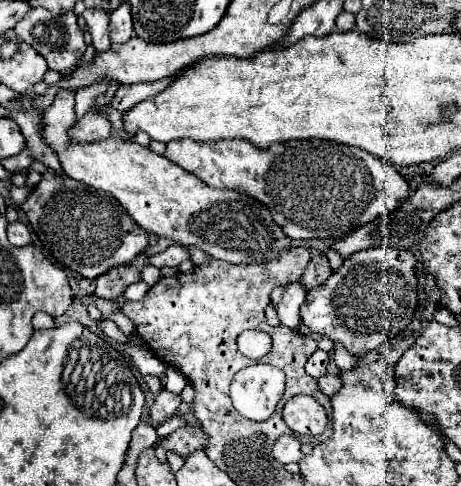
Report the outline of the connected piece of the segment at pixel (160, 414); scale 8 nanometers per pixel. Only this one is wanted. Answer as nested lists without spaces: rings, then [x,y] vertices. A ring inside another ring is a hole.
[[[163,388],[161,394],[157,396],[155,404],[151,406],[153,424],[161,424],[161,422],[165,422],[167,418],[171,418],[171,416],[177,412],[179,404],[181,404],[181,394],[173,394],[173,392],[169,392],[167,388]]]

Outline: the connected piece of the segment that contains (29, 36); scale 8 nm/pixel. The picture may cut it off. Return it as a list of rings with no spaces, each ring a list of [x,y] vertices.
[[[33,8],[21,22],[17,22],[15,32],[21,40],[31,44],[33,48],[37,48],[39,54],[45,56],[51,70],[57,70],[61,74],[67,72],[71,66],[75,66],[87,48],[83,42],[83,32],[77,26],[77,16],[73,12],[55,18],[51,12],[47,12],[47,8]]]

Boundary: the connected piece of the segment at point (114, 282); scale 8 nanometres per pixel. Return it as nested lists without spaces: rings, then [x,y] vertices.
[[[123,264],[119,268],[111,268],[111,272],[105,272],[103,276],[97,276],[95,294],[105,300],[115,300],[125,292],[129,284],[135,284],[139,280],[141,272],[131,264]]]

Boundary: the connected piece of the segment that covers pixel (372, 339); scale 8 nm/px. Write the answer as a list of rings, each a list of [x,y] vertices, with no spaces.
[[[387,246],[371,248],[357,252],[349,256],[337,272],[333,272],[331,278],[325,280],[325,284],[313,288],[307,292],[307,300],[301,306],[301,320],[303,324],[317,334],[329,336],[335,342],[341,342],[349,354],[353,356],[365,356],[371,350],[379,348],[385,338],[399,336],[407,330],[411,324],[415,310],[417,310],[417,272],[415,272],[415,256],[407,250],[395,250]]]

